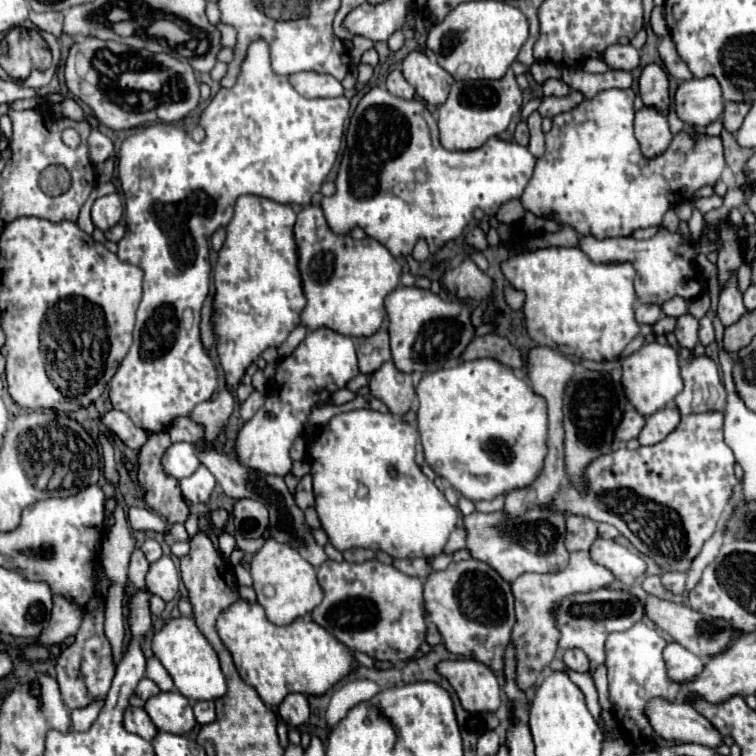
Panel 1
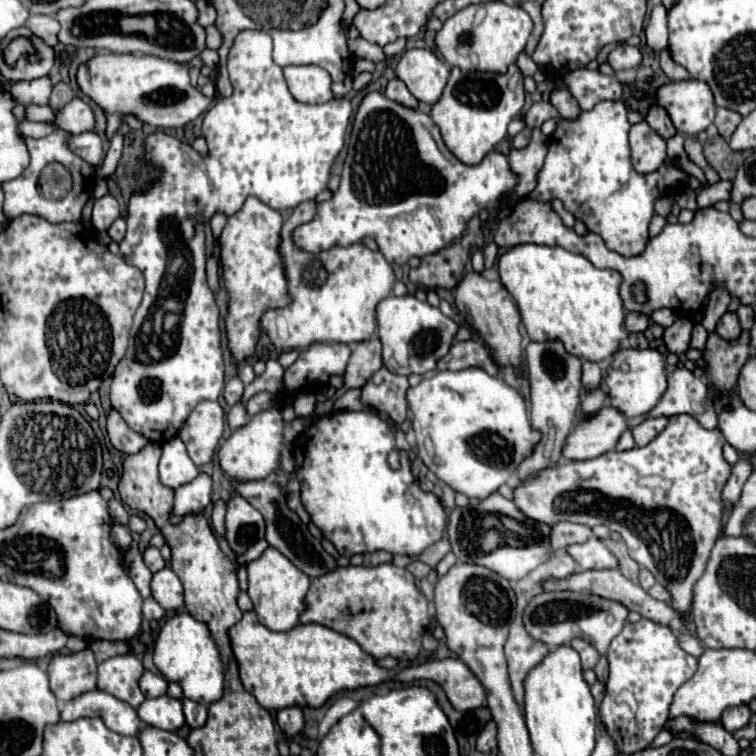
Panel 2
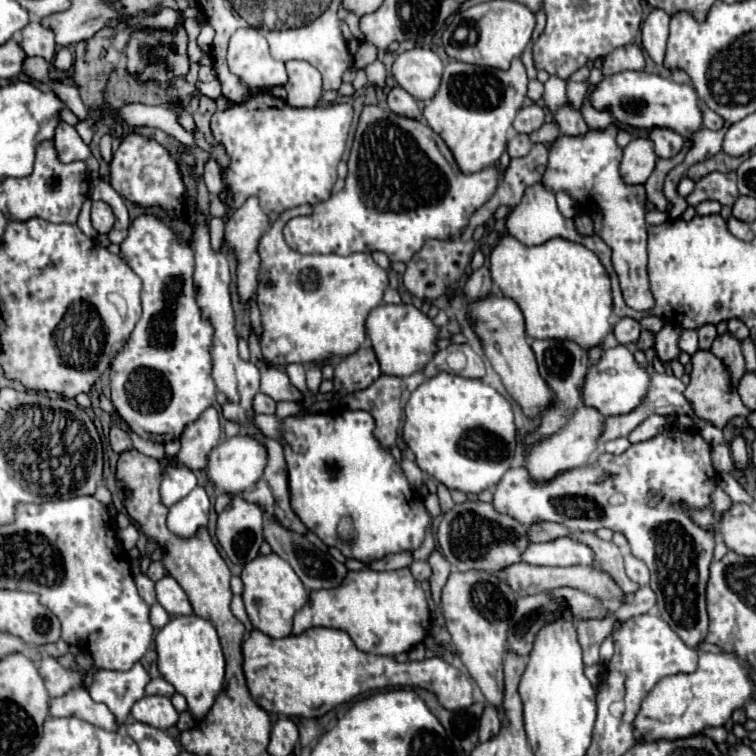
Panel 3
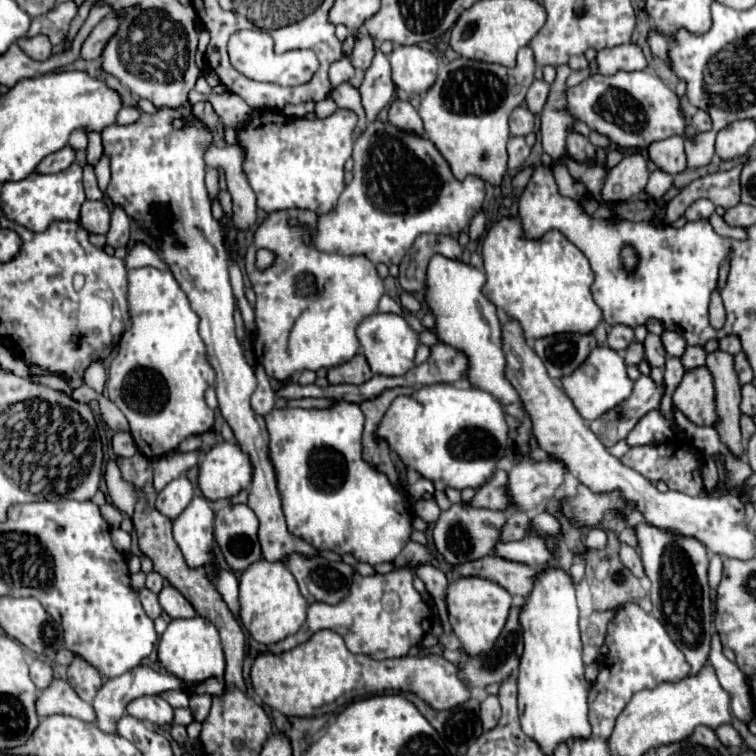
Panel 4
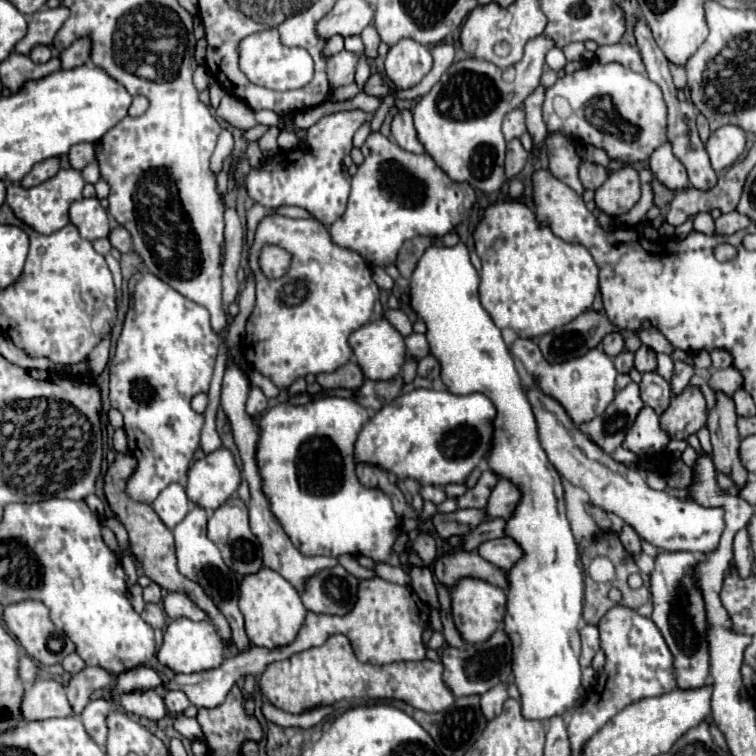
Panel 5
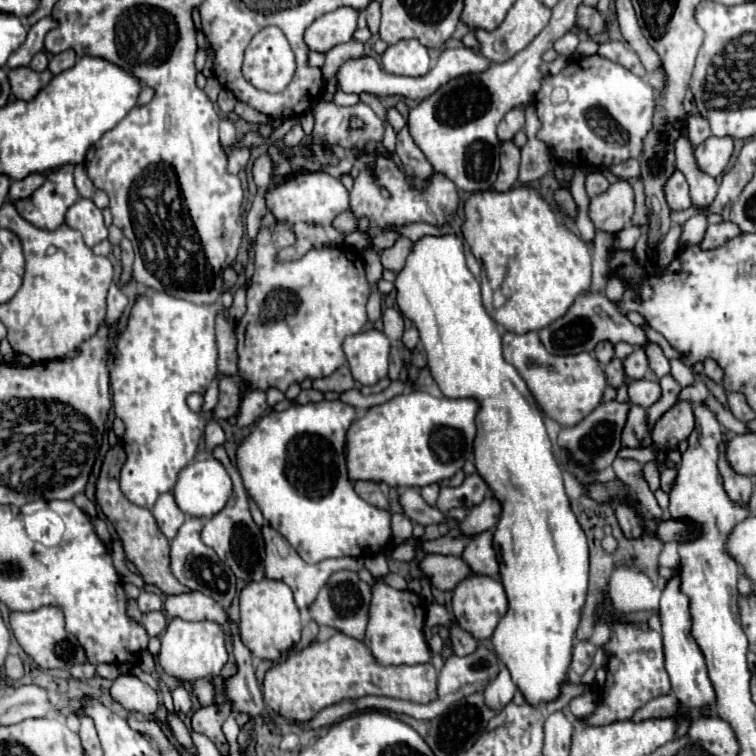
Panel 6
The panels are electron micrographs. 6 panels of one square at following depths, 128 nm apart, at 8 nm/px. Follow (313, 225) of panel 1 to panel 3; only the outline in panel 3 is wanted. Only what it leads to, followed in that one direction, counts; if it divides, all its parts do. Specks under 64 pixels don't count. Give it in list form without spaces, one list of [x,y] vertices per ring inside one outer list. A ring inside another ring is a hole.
[[[310,204],[282,212],[260,240],[260,280],[270,282],[272,286],[260,286],[256,304],[264,324],[262,354],[272,366],[286,366],[290,362],[312,364],[356,352],[366,340],[366,316],[372,308],[382,304],[388,286],[386,270],[382,270],[370,254],[300,254],[292,250],[284,242],[282,228],[290,218],[306,216],[310,212]],[[290,328],[294,328],[294,340]]]

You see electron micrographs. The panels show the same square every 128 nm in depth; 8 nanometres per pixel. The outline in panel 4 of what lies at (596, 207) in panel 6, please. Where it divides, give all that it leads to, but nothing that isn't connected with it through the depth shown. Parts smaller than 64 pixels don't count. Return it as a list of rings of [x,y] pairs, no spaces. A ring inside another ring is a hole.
[[[642,152],[626,154],[608,174],[602,196],[608,202],[624,202],[638,196],[648,182],[648,160]]]

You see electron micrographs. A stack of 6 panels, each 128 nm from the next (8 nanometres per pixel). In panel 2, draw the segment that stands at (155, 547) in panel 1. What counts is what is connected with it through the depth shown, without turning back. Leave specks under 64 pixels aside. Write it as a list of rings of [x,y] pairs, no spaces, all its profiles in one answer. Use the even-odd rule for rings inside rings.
[[[148,546],[146,550],[144,550],[144,564],[150,568],[150,572],[158,572],[160,568],[164,568],[166,566],[166,562],[164,562],[164,558],[162,558],[162,554],[160,554],[160,550],[158,548],[154,548],[154,546]]]

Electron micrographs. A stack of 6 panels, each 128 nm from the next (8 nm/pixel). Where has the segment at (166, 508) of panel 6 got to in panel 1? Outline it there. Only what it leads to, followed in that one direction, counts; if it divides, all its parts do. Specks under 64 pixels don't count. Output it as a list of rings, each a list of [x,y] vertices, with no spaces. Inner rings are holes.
[[[176,442],[166,450],[162,466],[170,476],[180,480],[184,476],[192,476],[192,472],[196,472],[200,466],[200,460],[188,442]]]

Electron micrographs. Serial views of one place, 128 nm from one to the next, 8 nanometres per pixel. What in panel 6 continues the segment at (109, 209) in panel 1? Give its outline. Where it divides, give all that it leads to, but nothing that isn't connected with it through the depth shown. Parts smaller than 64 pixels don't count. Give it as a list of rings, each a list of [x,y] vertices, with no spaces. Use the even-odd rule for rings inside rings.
[[[80,198],[76,204],[72,204],[66,212],[66,224],[70,228],[76,228],[82,232],[84,242],[92,248],[98,242],[106,240],[108,228],[104,226],[102,212],[96,208],[96,204],[90,198]]]

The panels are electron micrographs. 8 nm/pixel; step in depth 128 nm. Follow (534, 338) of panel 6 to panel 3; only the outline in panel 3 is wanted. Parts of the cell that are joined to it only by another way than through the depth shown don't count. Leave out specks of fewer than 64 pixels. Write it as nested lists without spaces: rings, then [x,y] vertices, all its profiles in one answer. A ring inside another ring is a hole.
[[[616,346],[604,350],[600,362],[590,366],[582,388],[582,398],[584,404],[600,410],[604,416],[618,416],[638,408],[644,396],[648,394],[648,386],[650,386],[650,374],[646,370],[646,364],[638,364],[628,346]]]

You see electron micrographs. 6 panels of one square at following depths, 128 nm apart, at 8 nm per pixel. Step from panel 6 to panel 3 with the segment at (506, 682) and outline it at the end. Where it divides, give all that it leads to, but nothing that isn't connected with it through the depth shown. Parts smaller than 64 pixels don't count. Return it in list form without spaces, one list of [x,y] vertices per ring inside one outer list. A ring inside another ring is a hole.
[[[486,706],[484,714],[482,714],[482,720],[480,720],[480,742],[484,740],[490,740],[492,736],[496,736],[500,732],[502,724],[500,724],[500,714],[494,706]]]

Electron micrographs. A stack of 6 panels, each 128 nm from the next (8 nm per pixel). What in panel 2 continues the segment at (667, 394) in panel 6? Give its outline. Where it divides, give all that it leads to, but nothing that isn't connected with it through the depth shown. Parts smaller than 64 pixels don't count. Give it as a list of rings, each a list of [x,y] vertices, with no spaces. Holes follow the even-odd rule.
[[[718,286],[710,292],[708,296],[708,302],[704,306],[704,318],[702,318],[702,326],[712,332],[716,322],[720,320],[720,316],[728,310],[728,304],[730,304],[730,292],[724,288],[724,286]]]

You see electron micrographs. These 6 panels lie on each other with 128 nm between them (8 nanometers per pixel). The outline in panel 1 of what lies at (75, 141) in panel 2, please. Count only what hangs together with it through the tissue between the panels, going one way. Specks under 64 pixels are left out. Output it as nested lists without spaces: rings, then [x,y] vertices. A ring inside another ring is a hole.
[[[96,128],[92,130],[90,138],[88,138],[88,150],[90,150],[90,160],[96,162],[104,162],[108,158],[114,156],[114,144],[108,136],[100,134]]]

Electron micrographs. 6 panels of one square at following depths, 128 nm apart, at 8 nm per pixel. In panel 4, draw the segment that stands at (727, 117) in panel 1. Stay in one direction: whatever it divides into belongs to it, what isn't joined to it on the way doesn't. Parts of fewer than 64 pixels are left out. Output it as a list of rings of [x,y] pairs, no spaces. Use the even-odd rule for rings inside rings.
[[[698,110],[698,112],[692,116],[692,124],[698,128],[698,132],[712,130],[712,120],[710,120],[708,112],[704,112],[704,110]]]

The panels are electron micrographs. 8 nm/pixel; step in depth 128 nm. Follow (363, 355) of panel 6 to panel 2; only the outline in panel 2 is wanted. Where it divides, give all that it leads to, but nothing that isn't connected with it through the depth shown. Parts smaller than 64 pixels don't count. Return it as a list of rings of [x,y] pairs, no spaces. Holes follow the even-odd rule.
[[[388,296],[384,298],[380,304],[378,304],[378,338],[382,340],[382,360],[384,360],[384,366],[394,372],[394,374],[404,374],[404,376],[410,376],[410,374],[426,374],[426,372],[432,372],[436,370],[436,364],[440,358],[444,358],[454,342],[454,336],[458,332],[458,324],[444,316],[440,312],[440,308],[436,306],[430,306],[428,302],[422,302],[418,300],[416,296]]]

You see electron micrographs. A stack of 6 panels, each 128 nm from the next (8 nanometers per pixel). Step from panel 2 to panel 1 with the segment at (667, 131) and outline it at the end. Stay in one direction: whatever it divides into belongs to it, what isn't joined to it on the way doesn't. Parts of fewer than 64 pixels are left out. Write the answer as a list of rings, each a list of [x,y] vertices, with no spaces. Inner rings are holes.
[[[648,64],[640,76],[640,96],[646,106],[654,106],[658,112],[668,114],[668,76],[658,64]]]

